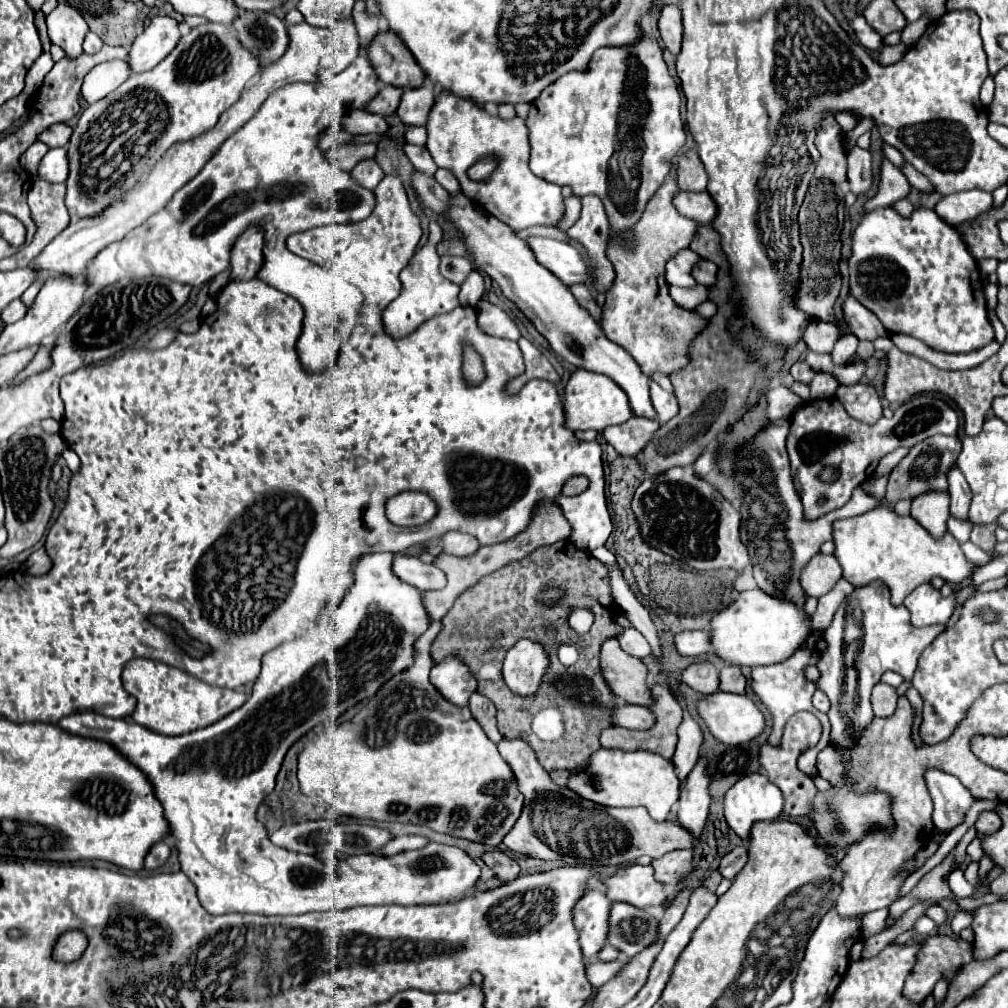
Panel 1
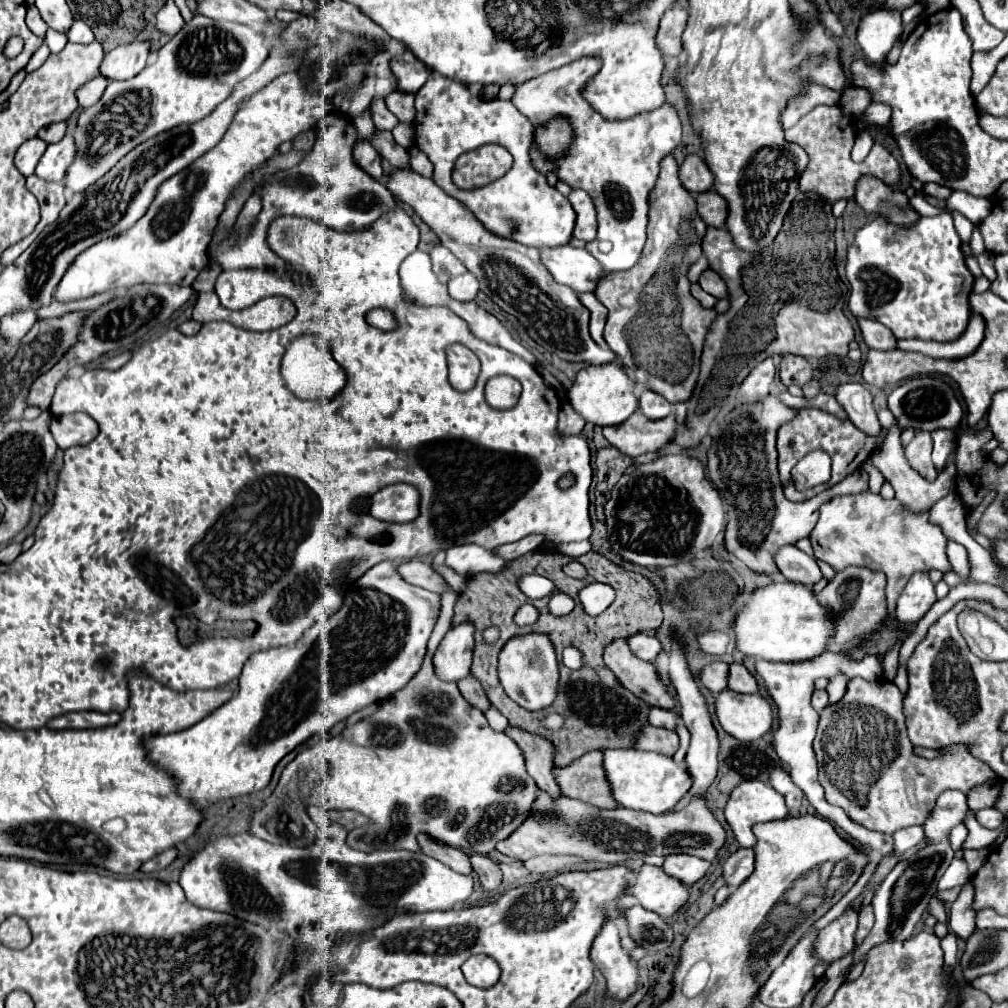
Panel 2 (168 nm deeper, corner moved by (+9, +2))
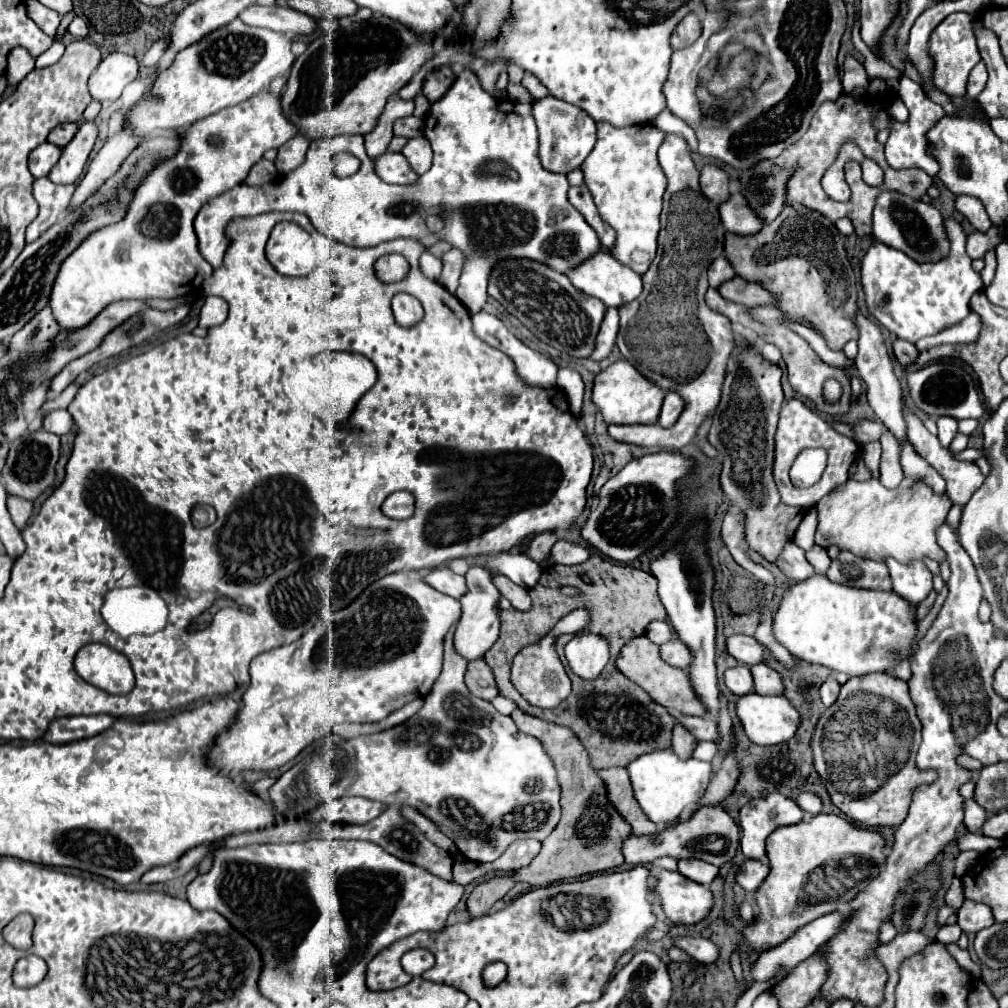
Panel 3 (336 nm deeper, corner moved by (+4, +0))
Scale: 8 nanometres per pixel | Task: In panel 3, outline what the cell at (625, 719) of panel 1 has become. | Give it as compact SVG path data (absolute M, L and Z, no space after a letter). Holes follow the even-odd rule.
M678 716L678 722L682 722L682 726L686 726L688 732L696 734L696 738L700 740L710 740L710 742L720 742L720 730L718 724L712 718L696 718L696 716Z

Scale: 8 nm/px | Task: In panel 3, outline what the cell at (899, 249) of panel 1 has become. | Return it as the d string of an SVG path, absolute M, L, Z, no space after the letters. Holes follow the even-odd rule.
M946 220L946 230L950 236L950 256L938 264L918 264L882 242L874 242L862 260L862 286L868 312L900 340L914 344L924 336L938 334L964 320L970 314L968 304L972 294L984 288L980 274L970 266L962 226L954 220Z

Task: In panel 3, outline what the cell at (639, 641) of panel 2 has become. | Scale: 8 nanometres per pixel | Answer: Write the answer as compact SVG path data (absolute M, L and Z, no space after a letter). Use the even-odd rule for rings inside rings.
M674 638L672 642L660 646L660 652L662 652L662 658L666 662L672 662L672 666L680 666L680 668L686 670L692 664L690 648L682 640L678 640L678 638Z

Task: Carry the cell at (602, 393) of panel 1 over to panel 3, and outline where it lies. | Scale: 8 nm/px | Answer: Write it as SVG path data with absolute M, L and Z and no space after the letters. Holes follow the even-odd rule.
M618 360L596 376L592 400L608 424L656 424L664 396L666 390L654 380L642 376L628 360Z

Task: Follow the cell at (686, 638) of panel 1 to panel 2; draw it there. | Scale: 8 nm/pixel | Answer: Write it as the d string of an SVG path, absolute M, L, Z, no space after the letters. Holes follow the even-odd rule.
M709 630L709 632L699 634L697 642L699 642L699 648L705 654L725 654L729 650L729 646L731 646L731 636L725 634L725 632Z

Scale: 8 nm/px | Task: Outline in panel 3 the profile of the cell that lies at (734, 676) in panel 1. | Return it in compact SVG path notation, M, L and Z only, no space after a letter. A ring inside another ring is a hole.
M760 664L760 666L752 666L752 676L754 676L754 692L756 694L784 694L784 684L782 684L782 676L768 668L766 664Z

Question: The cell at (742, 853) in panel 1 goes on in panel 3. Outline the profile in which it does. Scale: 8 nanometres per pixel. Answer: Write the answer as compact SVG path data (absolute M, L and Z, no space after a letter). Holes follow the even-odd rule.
M746 860L740 868L738 868L738 874L736 874L736 882L750 894L754 894L760 884L764 882L764 878L768 876L770 872L770 866L768 862L762 862L762 860Z

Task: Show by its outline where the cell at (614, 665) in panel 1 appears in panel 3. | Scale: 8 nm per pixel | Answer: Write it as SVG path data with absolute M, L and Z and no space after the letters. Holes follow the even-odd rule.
M638 636L632 642L628 642L628 646L624 646L624 650L620 652L620 656L616 660L616 666L628 678L632 678L638 686L642 686L654 702L660 702L668 710L682 712L682 714L688 714L688 716L704 716L706 714L706 706L696 696L696 692L692 688L692 682L690 682L690 676L682 668L666 664L660 658L660 646L654 644L648 636Z

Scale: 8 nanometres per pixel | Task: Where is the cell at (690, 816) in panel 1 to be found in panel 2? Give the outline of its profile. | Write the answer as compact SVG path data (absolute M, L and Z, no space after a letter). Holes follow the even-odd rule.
M673 644L673 650L669 654L669 672L671 672L671 680L675 684L675 690L677 690L681 720L687 726L687 730L691 732L691 746L689 746L687 756L685 756L685 766L687 766L687 772L689 772L689 776L693 780L693 786L691 786L689 794L693 798L695 796L705 796L707 788L711 786L711 782L715 780L715 774L717 774L719 742L717 742L717 732L715 732L715 728L711 724L711 716L707 712L705 698L701 696L695 680L691 678L691 672L689 672L687 660L685 660L685 652L683 652L683 648L679 644Z

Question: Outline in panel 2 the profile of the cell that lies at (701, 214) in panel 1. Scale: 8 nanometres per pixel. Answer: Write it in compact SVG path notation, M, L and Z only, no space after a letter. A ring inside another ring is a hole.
M701 192L695 196L697 200L697 214L701 216L701 220L707 226L715 226L715 228L725 228L725 218L727 218L727 206L725 200L713 192Z

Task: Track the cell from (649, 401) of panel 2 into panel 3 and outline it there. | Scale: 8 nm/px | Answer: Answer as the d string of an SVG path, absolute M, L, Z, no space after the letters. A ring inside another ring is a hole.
M668 392L666 398L664 398L664 404L662 404L662 412L660 412L660 420L658 424L662 428L670 428L676 424L676 420L680 418L684 410L684 400L676 394L676 392Z

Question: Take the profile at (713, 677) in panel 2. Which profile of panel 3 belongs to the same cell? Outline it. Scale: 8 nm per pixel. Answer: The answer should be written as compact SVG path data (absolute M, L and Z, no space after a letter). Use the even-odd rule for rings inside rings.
M738 666L738 668L730 668L724 674L724 684L730 692L744 696L748 692L754 692L754 682L752 682L752 672L748 666Z

